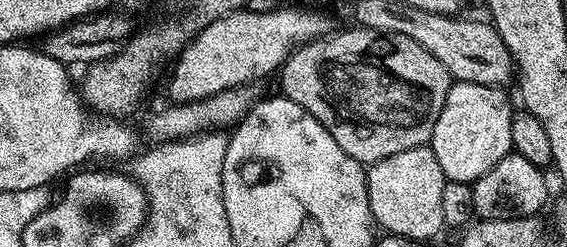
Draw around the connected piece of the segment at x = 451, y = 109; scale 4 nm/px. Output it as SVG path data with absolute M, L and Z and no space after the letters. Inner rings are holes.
M454 83L447 94L447 102L439 114L439 122L435 122L435 130L431 147L435 158L439 158L439 166L443 170L446 180L472 182L478 180L495 162L499 162L509 155L513 147L511 138L511 122L515 115L515 108L509 105L506 89L491 84L463 84Z

